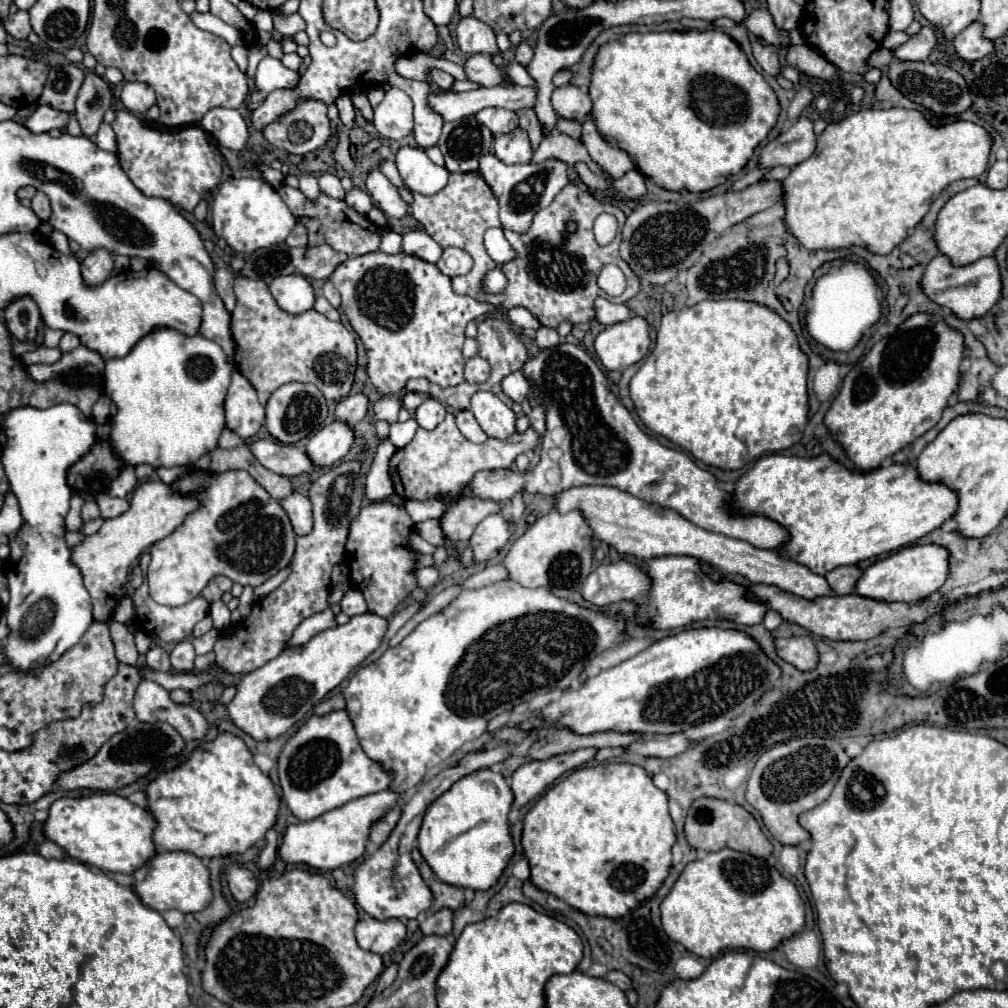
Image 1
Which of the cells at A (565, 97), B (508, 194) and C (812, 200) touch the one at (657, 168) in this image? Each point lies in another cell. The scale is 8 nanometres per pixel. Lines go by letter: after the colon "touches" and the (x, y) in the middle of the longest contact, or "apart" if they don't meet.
A: touches (591, 102)
B: apart
C: apart

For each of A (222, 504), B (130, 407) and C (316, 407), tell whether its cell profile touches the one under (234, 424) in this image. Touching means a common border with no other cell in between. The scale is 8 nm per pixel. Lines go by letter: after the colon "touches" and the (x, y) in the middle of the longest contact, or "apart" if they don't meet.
A: apart
B: touches (225, 397)
C: touches (264, 415)

